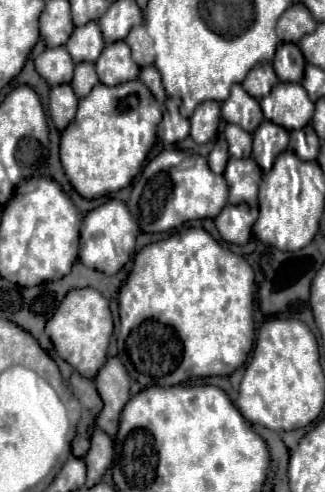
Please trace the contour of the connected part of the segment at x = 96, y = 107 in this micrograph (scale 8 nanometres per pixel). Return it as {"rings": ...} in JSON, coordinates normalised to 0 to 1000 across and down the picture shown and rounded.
{"rings":[[[434,163],[372,175],[298,171],[274,195],[243,203],[231,244],[188,272],[182,317],[225,382],[255,402],[286,407],[397,378],[477,293],[477,260],[495,236],[483,203]]]}

